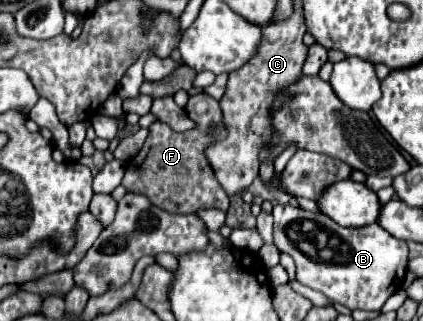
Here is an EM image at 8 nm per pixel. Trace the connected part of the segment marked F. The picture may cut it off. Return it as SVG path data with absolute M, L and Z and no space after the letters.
M195 94L187 102L187 114L195 122L195 128L187 130L187 132L175 132L175 130L171 130L169 124L165 124L161 120L155 120L149 126L149 136L147 136L143 148L139 150L139 154L135 158L131 158L131 164L135 168L127 168L125 178L123 178L123 186L129 192L137 192L137 194L147 196L157 208L173 212L173 214L197 214L201 208L217 208L221 212L227 212L229 210L229 196L225 194L225 190L217 182L215 172L209 168L209 160L205 156L205 148L209 144L213 144L217 140L225 140L225 122L221 120L219 102L209 94Z

